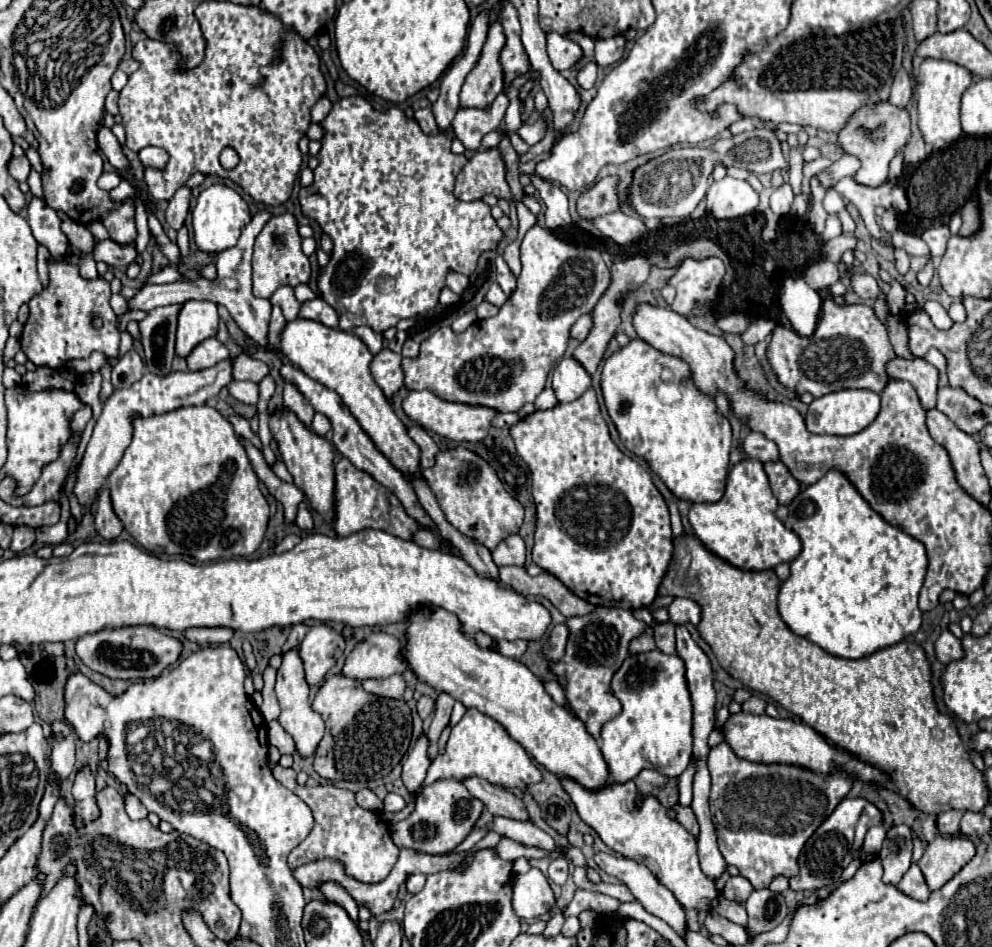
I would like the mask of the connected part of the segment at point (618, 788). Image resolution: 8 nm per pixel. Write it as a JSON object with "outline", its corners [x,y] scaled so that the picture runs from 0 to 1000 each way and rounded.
{"outline":[[[576,822],[564,824],[570,836],[576,841],[586,866],[594,870],[616,898],[650,912],[660,927],[678,942],[686,957],[713,963],[713,955],[723,946],[723,938],[721,931],[711,927],[709,919],[705,917],[703,889],[682,866],[676,866],[670,860],[670,853],[660,843],[652,843],[650,851],[646,853],[638,851],[640,830],[636,824],[630,828],[614,826],[602,834],[594,834]]]}

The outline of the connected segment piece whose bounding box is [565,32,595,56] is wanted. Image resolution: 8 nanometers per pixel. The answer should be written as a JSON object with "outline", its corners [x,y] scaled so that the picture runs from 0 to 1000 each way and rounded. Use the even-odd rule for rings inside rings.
{"outline":[[[576,34],[573,37],[571,37],[570,40],[575,41],[580,45],[583,45],[588,53],[589,59],[599,58],[599,49],[600,49],[599,40],[596,40],[594,38],[582,34]]]}

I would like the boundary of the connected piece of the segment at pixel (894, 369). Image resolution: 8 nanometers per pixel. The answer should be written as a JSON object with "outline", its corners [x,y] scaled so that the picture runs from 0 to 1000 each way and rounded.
{"outline":[[[902,376],[892,384],[892,395],[898,401],[912,401],[918,403],[924,412],[928,429],[932,433],[943,431],[943,416],[945,416],[945,389],[941,389],[930,378],[908,378]]]}

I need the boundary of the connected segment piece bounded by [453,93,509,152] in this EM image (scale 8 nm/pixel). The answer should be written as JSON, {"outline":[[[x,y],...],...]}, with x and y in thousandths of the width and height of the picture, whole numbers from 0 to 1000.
{"outline":[[[506,98],[501,101],[495,112],[495,116],[463,116],[463,118],[461,118],[461,122],[459,122],[459,127],[457,127],[457,139],[459,139],[459,146],[463,146],[471,158],[475,158],[475,161],[483,158],[485,146],[487,146],[491,139],[495,139],[495,137],[499,137],[499,135],[503,133],[505,125],[508,125],[509,114],[511,115],[513,111],[513,105],[510,105],[510,113],[507,112],[506,114],[506,101],[508,101]]]}

